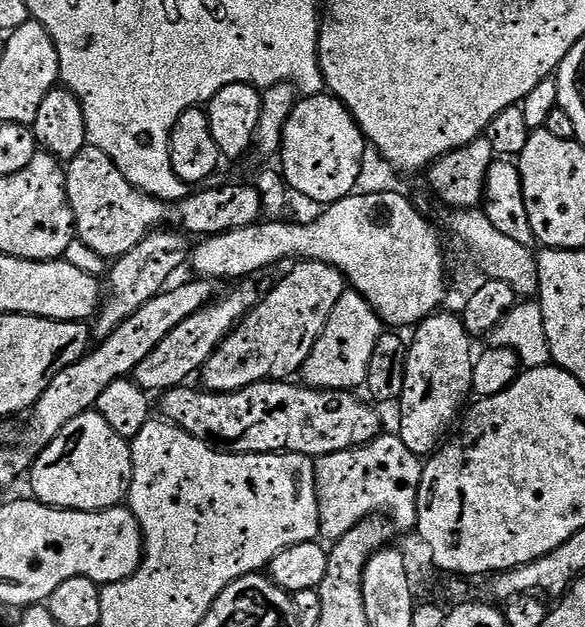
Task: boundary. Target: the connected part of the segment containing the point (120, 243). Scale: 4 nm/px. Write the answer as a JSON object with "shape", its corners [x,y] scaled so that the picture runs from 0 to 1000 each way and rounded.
{"shape":[[[149,230],[147,236],[137,241],[137,247],[130,247],[118,257],[109,274],[113,314],[120,319],[120,335],[126,338],[132,383],[138,389],[149,391],[157,402],[166,404],[176,413],[214,410],[258,372],[272,362],[282,360],[277,357],[291,346],[292,329],[285,322],[258,319],[241,301],[219,292],[219,285],[212,285],[212,279],[198,266],[198,260],[191,260],[191,254],[185,254],[185,247],[178,247],[178,241],[171,241],[162,231]]]}

